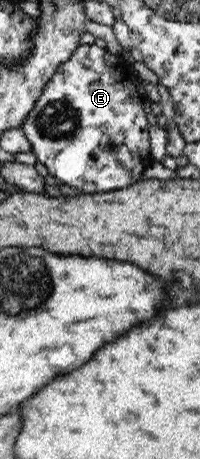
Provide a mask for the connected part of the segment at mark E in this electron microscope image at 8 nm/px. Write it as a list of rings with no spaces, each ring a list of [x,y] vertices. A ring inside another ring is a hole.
[[[96,43],[79,45],[76,51],[69,57],[69,60],[60,64],[59,68],[53,73],[51,80],[49,80],[46,88],[41,93],[39,100],[33,106],[34,109],[29,112],[20,127],[23,129],[27,139],[31,141],[33,153],[37,156],[38,162],[44,164],[48,168],[50,175],[57,178],[61,184],[67,184],[71,187],[73,186],[73,188],[81,188],[85,193],[116,191],[139,182],[143,172],[145,172],[145,169],[153,161],[149,148],[150,126],[145,115],[145,110],[143,109],[143,95],[139,94],[141,81],[139,75],[137,75],[137,71],[121,55],[113,55],[106,47],[101,48]]]

